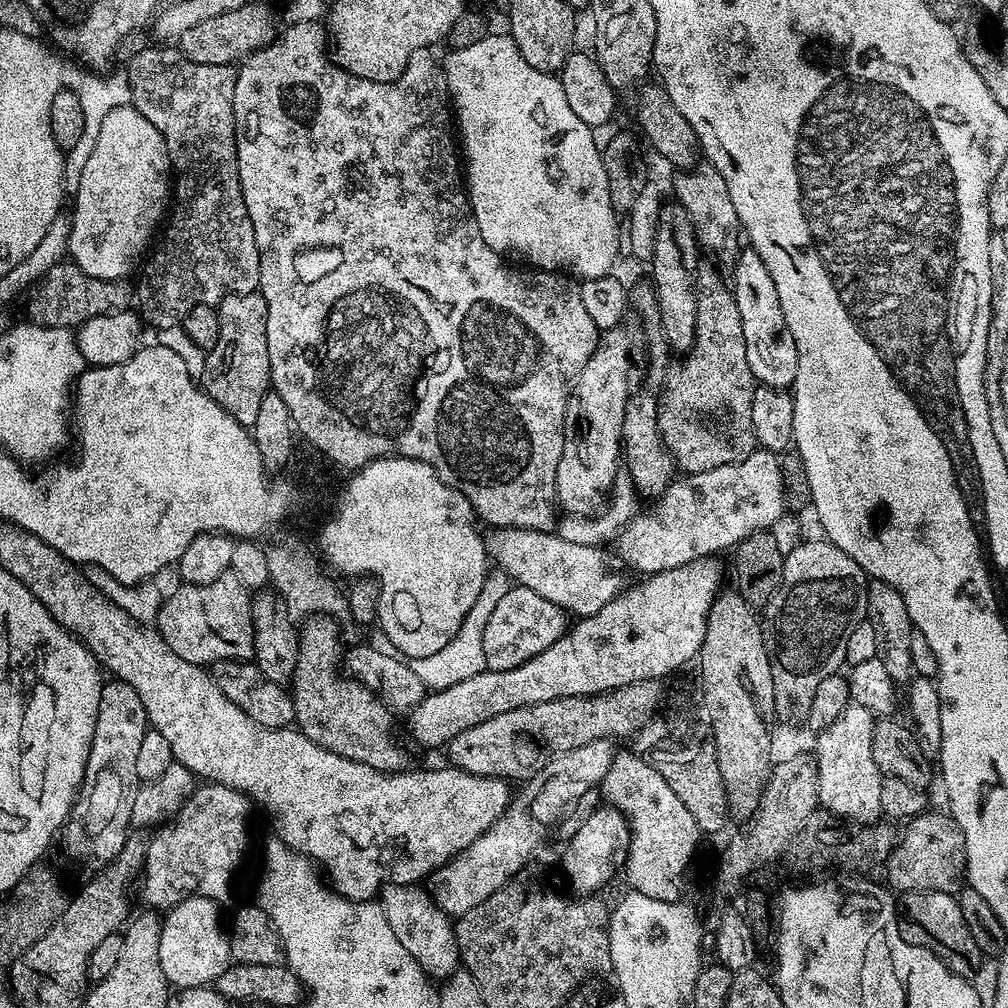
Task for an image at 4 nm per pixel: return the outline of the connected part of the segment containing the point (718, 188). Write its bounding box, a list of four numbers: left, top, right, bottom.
[672,162,742,269]

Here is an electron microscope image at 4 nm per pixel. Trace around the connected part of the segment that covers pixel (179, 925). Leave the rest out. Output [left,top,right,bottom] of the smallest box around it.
[159,895,232,989]

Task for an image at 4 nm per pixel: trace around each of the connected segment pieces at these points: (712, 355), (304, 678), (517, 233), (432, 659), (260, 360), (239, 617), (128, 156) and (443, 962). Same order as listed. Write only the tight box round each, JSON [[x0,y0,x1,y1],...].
[[656,263,758,474],[290,614,409,774],[443,34,622,280],[406,568,511,691],[202,291,272,426],[154,574,255,666],[67,106,170,278],[380,885,460,979]]

